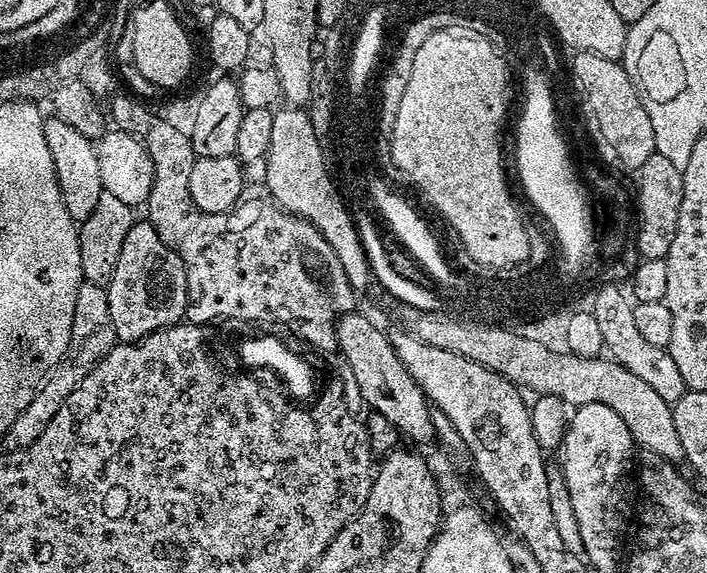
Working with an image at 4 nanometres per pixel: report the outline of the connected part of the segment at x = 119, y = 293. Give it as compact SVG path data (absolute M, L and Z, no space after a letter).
M147 218L137 219L130 226L129 233L122 241L107 290L110 322L114 322L117 341L140 340L185 319L188 287L184 263L178 254L174 254L174 250L170 250L170 246L166 246L166 242L162 242L162 238L158 238L158 230L154 230Z

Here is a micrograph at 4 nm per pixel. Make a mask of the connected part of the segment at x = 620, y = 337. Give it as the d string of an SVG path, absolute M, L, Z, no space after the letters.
M608 284L595 289L596 297L592 305L592 316L598 321L598 327L604 343L603 351L616 363L622 365L634 378L642 378L655 390L660 397L670 405L678 402L684 393L689 391L688 383L682 378L674 358L668 353L667 348L652 345L644 335L636 329L634 323L633 301L627 291L619 292L614 285Z

